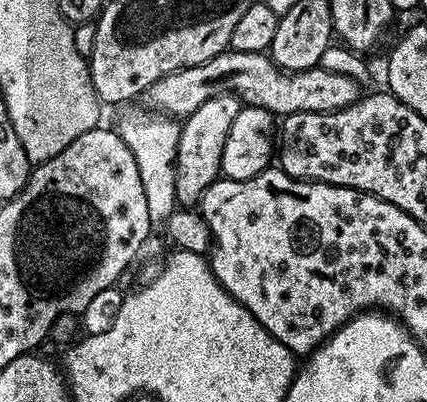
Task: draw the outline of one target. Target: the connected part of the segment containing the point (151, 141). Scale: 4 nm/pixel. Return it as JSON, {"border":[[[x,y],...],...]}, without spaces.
{"border":[[[133,107],[122,111],[124,113],[119,120],[119,126],[117,125],[117,133],[135,154],[135,162],[138,163],[139,174],[147,195],[149,225],[161,228],[177,209],[174,170],[177,162],[178,138],[181,133],[180,123],[162,113],[144,107],[143,109]]]}

